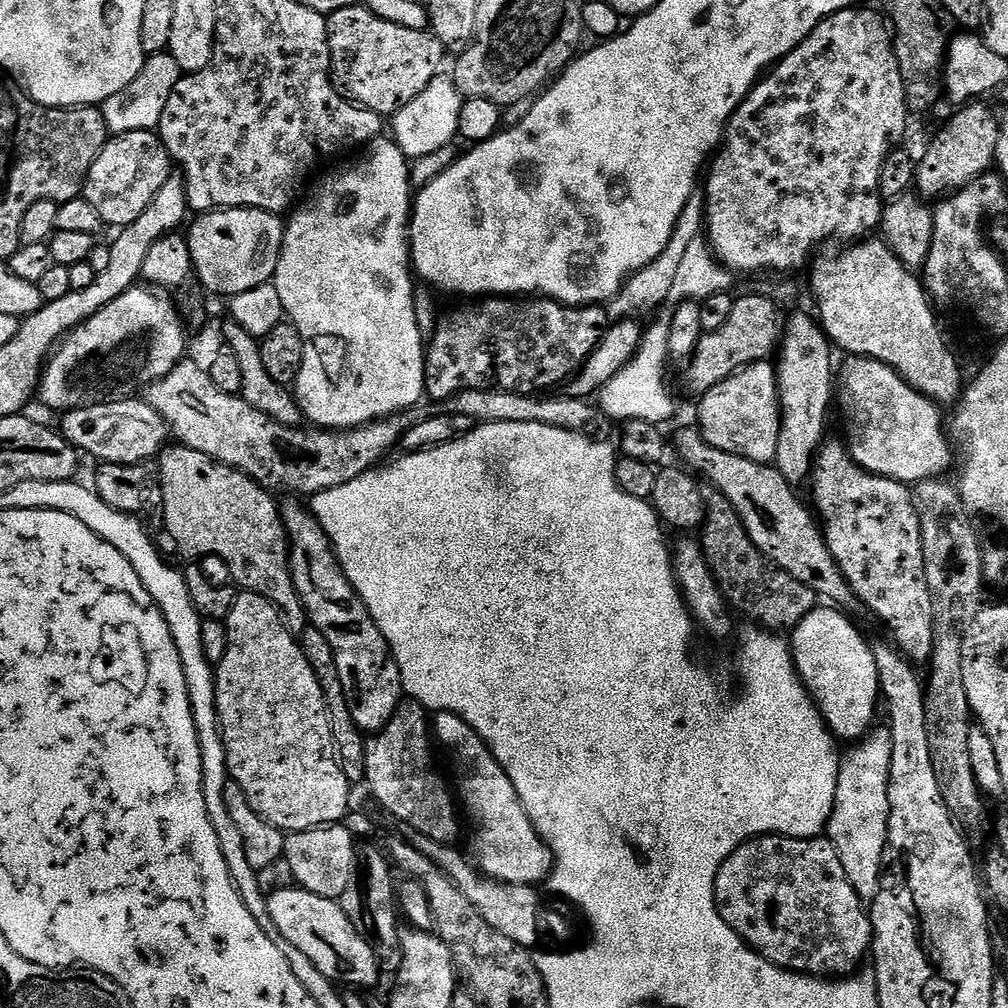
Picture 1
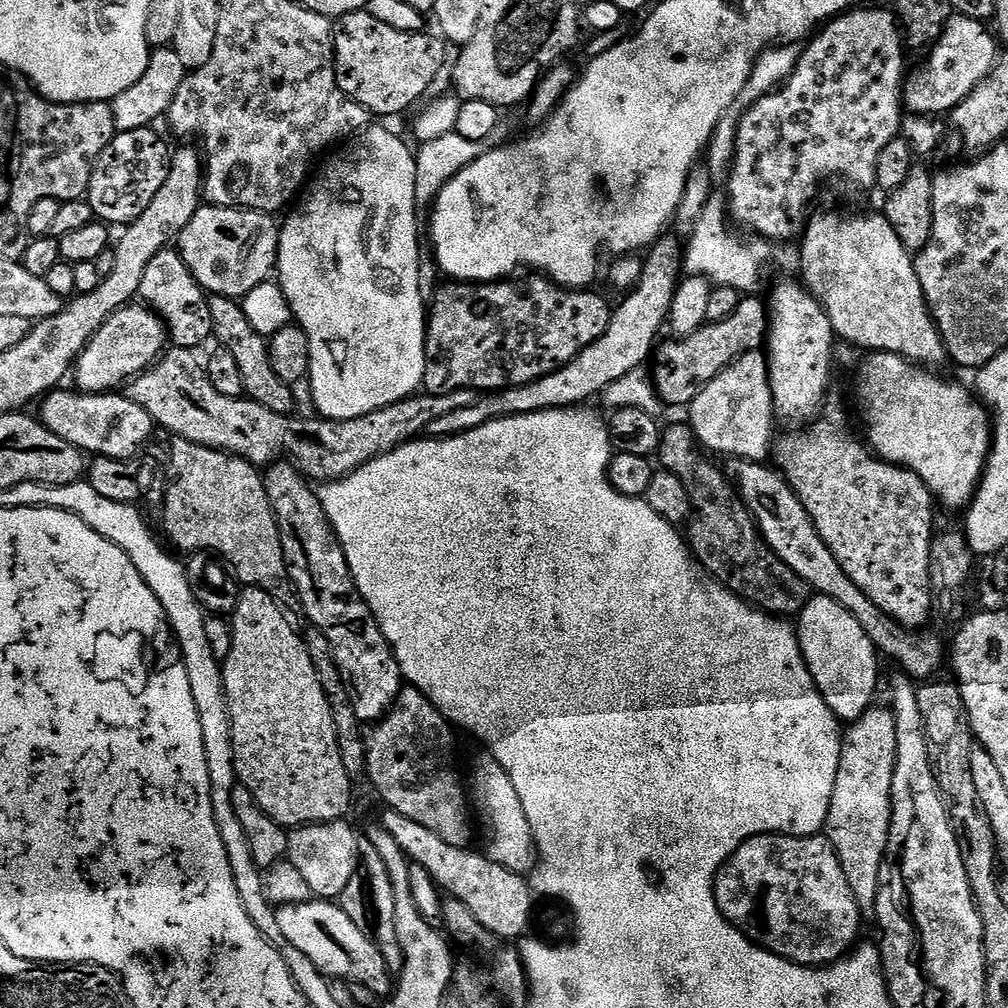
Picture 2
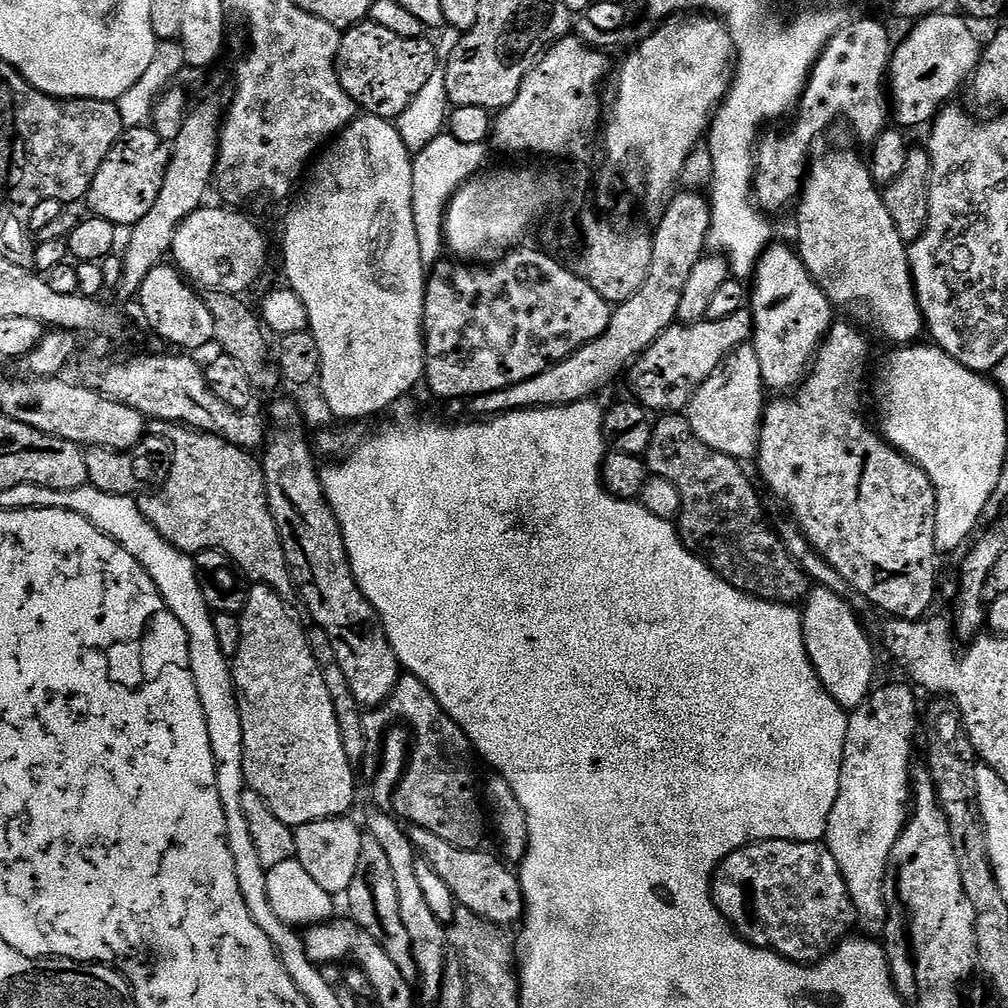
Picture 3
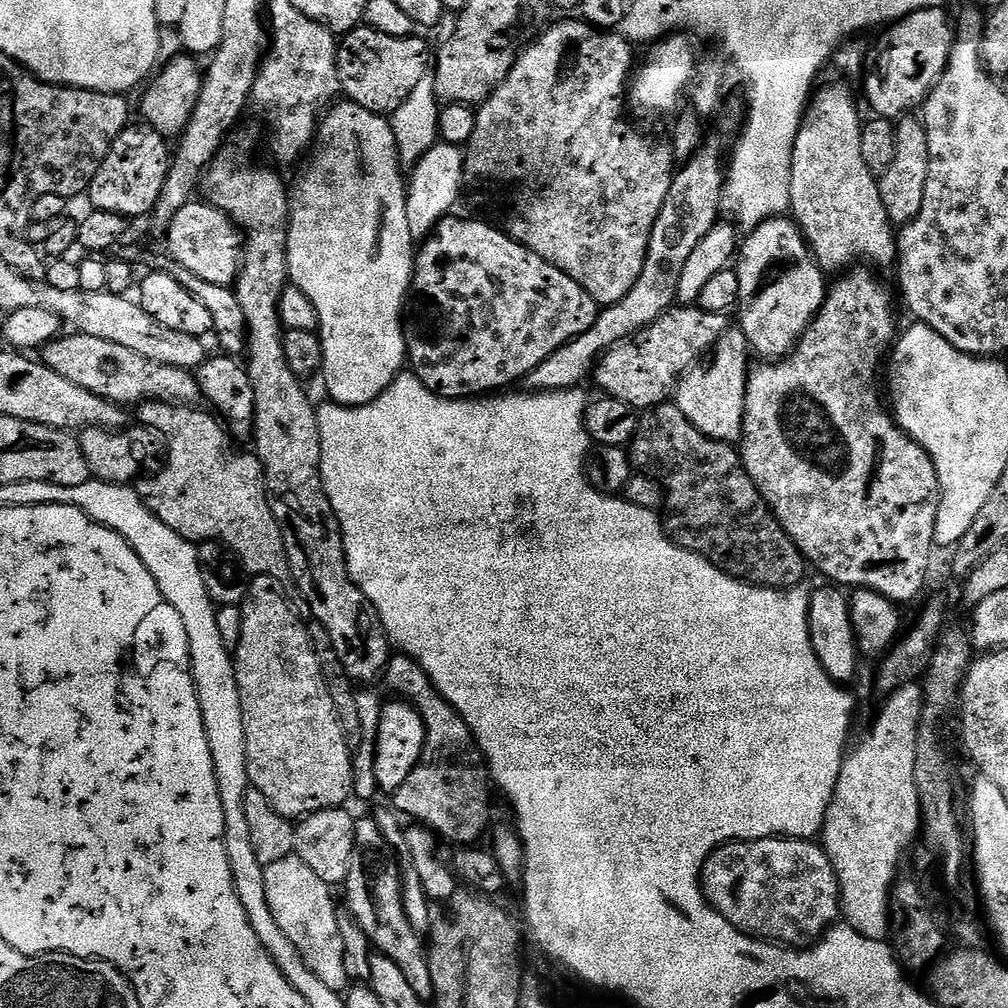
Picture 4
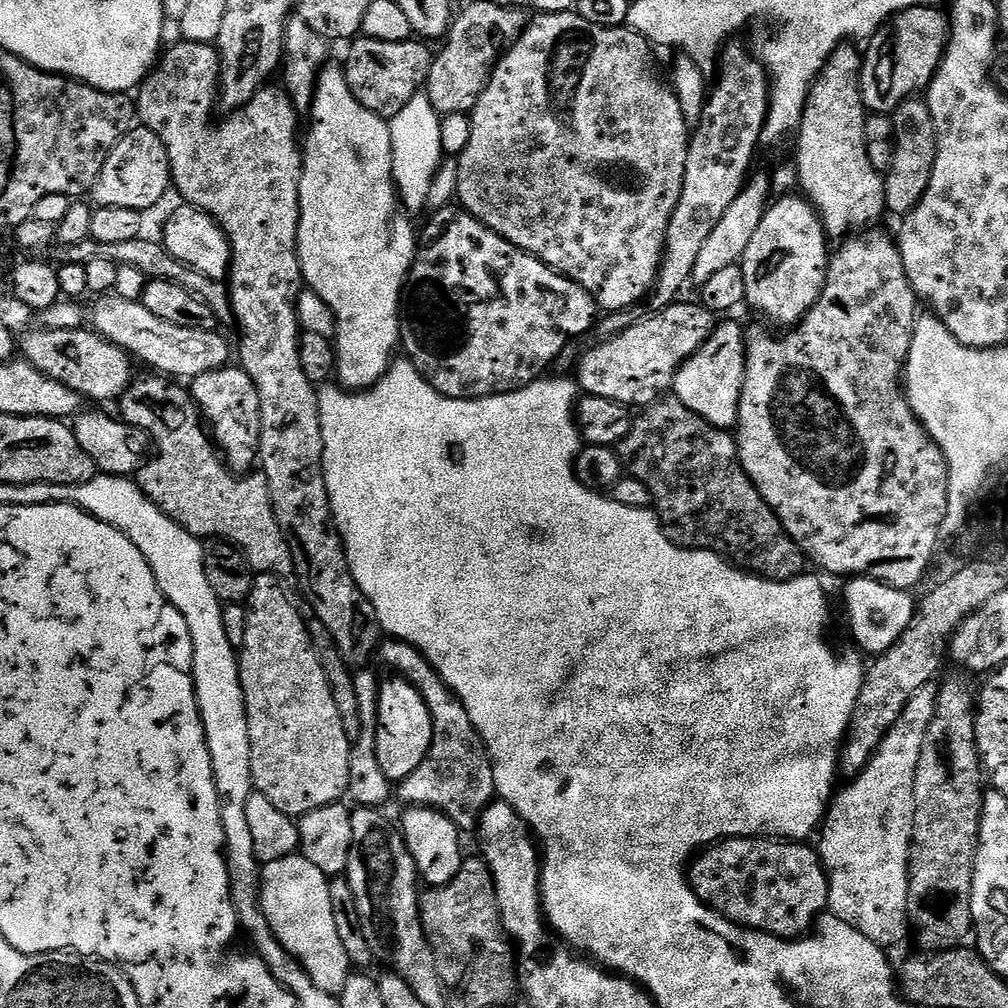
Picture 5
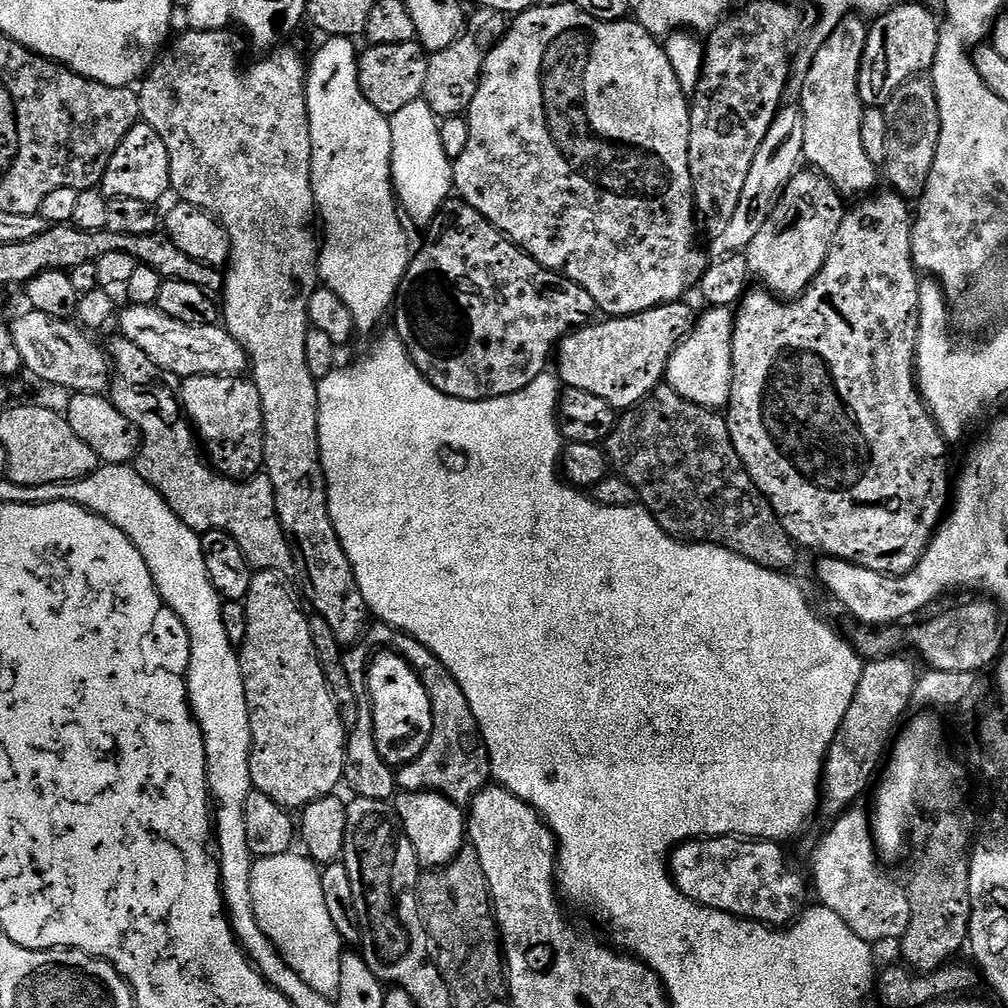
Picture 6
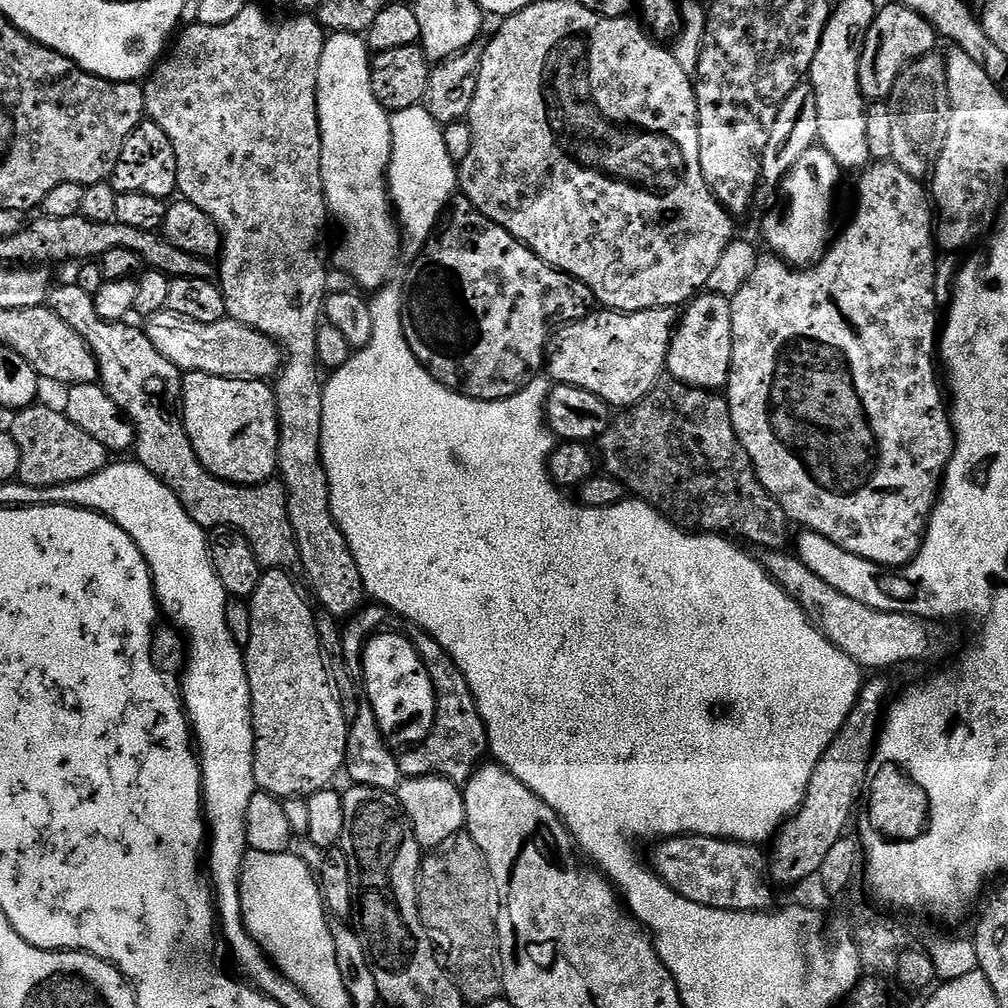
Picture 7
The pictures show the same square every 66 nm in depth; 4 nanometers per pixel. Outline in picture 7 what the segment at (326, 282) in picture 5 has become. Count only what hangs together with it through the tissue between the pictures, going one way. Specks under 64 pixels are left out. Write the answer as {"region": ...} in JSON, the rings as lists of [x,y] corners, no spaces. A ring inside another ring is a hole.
{"region":[[[334,32],[324,41],[322,50],[322,62],[318,62],[318,86],[316,87],[316,101],[318,102],[318,126],[320,127],[320,137],[322,138],[322,190],[326,194],[328,211],[331,219],[340,227],[340,241],[336,244],[336,264],[353,280],[355,287],[360,290],[372,288],[379,290],[389,283],[392,267],[396,264],[396,259],[402,252],[402,229],[394,215],[393,205],[390,203],[390,189],[388,187],[388,163],[392,161],[392,117],[388,109],[383,108],[374,98],[374,86],[370,82],[372,73],[372,62],[368,46],[363,35],[355,32]]]}

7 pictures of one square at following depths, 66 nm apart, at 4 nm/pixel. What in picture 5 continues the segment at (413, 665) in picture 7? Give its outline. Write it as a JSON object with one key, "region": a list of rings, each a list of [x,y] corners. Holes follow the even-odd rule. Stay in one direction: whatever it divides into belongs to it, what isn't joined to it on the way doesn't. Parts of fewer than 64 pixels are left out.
{"region":[[[400,676],[384,681],[376,692],[378,728],[375,758],[389,783],[399,784],[426,758],[433,740],[433,719],[421,694]]]}

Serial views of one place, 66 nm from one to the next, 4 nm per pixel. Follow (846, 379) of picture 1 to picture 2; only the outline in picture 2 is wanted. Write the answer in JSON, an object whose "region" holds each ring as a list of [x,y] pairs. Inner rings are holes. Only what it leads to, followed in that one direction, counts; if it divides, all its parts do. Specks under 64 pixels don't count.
{"region":[[[874,352],[865,357],[864,365],[856,376],[856,396],[864,407],[864,424],[868,427],[866,440],[872,451],[889,464],[898,464],[918,474],[933,494],[948,492],[950,507],[967,509],[980,486],[980,477],[992,451],[992,422],[988,409],[962,385],[943,380],[932,373],[935,371],[913,364],[898,354]]]}

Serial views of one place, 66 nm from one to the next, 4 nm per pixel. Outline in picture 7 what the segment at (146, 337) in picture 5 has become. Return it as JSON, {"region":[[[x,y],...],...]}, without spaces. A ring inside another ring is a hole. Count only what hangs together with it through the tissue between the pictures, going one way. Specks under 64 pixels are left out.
{"region":[[[165,310],[147,317],[146,324],[154,350],[185,373],[205,372],[211,376],[231,376],[233,380],[267,381],[282,367],[282,353],[276,341],[227,318],[203,324]]]}

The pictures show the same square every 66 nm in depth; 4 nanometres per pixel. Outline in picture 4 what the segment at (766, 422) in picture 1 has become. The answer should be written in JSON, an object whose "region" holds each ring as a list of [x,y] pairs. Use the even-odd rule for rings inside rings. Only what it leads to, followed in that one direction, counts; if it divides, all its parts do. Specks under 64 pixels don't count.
{"region":[[[729,327],[724,337],[712,349],[707,363],[693,368],[681,380],[674,393],[674,403],[682,410],[682,414],[686,414],[686,418],[690,418],[690,422],[694,422],[694,426],[698,426],[698,430],[702,430],[702,434],[730,445],[735,445],[744,431],[750,371],[748,356],[750,357],[750,349],[746,334],[739,327]]]}

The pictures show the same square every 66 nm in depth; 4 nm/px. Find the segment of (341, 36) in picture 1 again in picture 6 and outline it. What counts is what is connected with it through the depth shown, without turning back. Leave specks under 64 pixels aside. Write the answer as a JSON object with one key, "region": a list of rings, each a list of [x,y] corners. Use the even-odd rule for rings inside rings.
{"region":[[[402,42],[394,46],[374,44],[365,47],[359,53],[360,85],[362,94],[386,117],[392,117],[402,106],[410,106],[410,102],[421,99],[426,86],[426,66],[429,53],[418,42]]]}

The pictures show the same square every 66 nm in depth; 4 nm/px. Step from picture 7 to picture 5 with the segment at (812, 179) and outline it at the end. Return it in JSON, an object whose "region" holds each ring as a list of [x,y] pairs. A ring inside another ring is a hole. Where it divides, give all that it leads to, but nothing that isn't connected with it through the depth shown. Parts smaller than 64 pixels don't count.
{"region":[[[792,194],[781,195],[784,197],[765,211],[750,246],[746,246],[742,267],[746,278],[744,299],[747,307],[761,312],[776,324],[795,326],[818,302],[828,280],[830,237],[824,230],[820,213],[808,200],[800,194],[788,195]]]}

